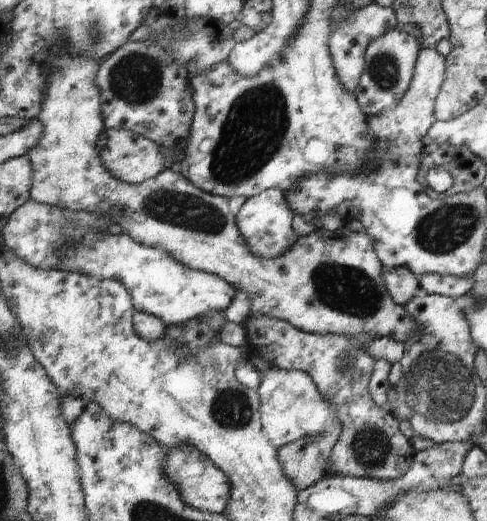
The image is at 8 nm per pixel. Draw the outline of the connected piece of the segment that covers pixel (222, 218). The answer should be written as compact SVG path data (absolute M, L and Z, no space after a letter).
M63 43L61 48L56 48L56 55L50 54L50 59L47 61L50 67L50 75L48 76L48 86L46 87L46 96L42 105L41 113L38 115L37 119L41 122L43 126L43 133L41 139L37 142L37 145L29 150L25 156L31 162L33 168L33 179L32 186L30 189L31 199L39 202L40 204L47 204L48 206L57 206L67 210L73 210L74 212L102 212L107 216L110 216L111 220L116 220L116 228L118 228L119 233L127 234L134 242L146 245L147 247L160 248L168 253L171 257L174 257L179 263L186 265L195 271L207 272L221 279L224 279L227 283L230 283L235 289L239 288L250 297L251 302L251 314L255 315L266 315L277 319L282 319L288 321L291 325L294 325L300 330L311 332L314 334L343 334L346 336L352 336L360 334L361 332L367 332L371 338L380 338L383 336L389 336L393 339L403 342L410 336L412 329L414 328L414 323L417 319L412 318L403 306L393 303L389 292L387 291L385 282L382 278L383 265L381 260L377 257L375 253L375 248L373 247L373 242L369 234L365 231L354 232L349 229L346 225L330 232L325 229L317 229L308 236L300 237L283 255L280 255L270 260L254 256L249 249L247 249L247 244L245 243L244 237L240 235L239 228L236 224L236 217L229 210L228 198L223 196L214 196L202 189L196 188L194 183L191 183L186 177L180 175L176 168L164 169L161 173L158 173L155 177L146 179L141 183L130 184L125 183L123 180L117 179L114 175L111 175L110 171L102 164L99 148L97 147L97 138L101 131L103 131L104 123L102 120L100 105L100 91L95 85L96 71L98 70L99 64L97 60L89 57L89 55L75 56L70 53L70 49L66 49L65 43Z

